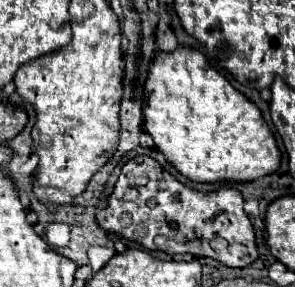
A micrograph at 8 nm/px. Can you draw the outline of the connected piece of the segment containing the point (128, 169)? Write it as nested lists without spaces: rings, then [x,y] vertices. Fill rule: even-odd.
[[[140,155],[130,159],[118,177],[114,193],[108,199],[106,209],[100,209],[96,219],[98,225],[118,237],[136,241],[146,249],[160,249],[166,253],[192,253],[198,257],[212,257],[228,267],[248,267],[258,259],[258,249],[254,243],[254,227],[244,213],[244,199],[232,187],[222,187],[212,193],[198,193],[182,183],[178,183],[168,171],[164,171],[158,161]]]

